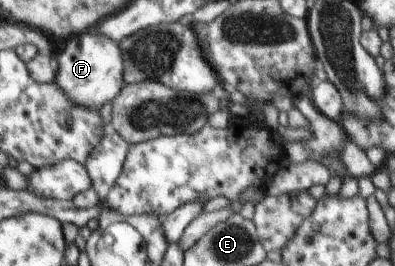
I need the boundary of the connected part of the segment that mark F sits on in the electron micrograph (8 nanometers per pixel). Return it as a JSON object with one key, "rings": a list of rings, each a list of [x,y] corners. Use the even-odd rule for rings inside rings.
{"rings":[[[99,31],[72,37],[65,43],[65,49],[55,56],[59,66],[53,83],[76,104],[99,109],[103,103],[110,102],[119,93],[121,81],[124,80],[121,79],[121,69],[124,69],[123,53],[118,43]]]}

